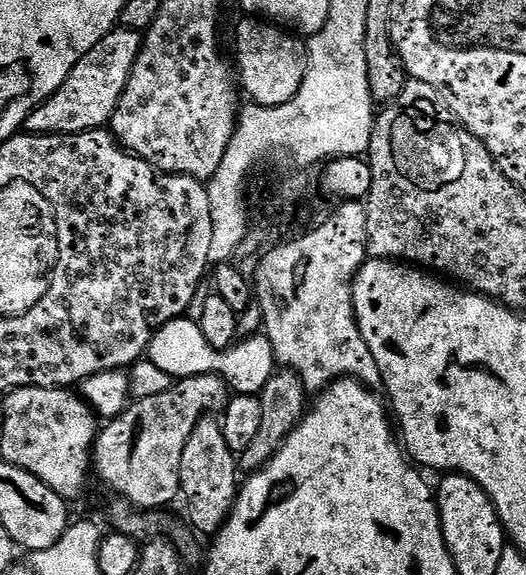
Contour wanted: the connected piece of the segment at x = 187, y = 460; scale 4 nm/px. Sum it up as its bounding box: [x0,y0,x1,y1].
[179,415,239,535]

